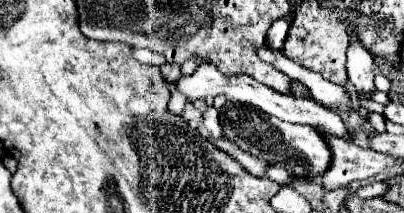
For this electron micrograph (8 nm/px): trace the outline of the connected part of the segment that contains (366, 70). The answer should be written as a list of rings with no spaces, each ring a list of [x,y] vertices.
[[[356,30],[348,32],[350,44],[348,44],[348,78],[352,80],[356,90],[372,92],[374,84],[374,60],[372,54],[362,46]]]

